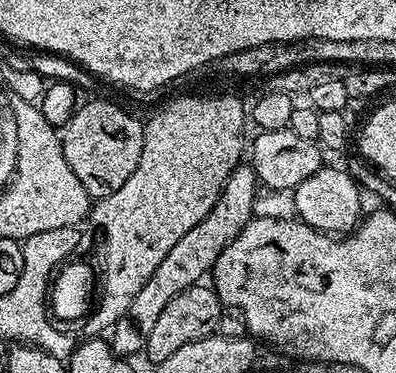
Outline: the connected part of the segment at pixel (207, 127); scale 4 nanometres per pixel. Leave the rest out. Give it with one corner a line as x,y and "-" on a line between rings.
195,93
192,97
175,97
164,109
159,109
151,118
146,118
143,127
141,163
137,171
125,179
124,185
113,195
100,197
92,204
85,222
85,233
95,237
99,246
95,253
99,256
98,272
101,274
101,288
97,293
97,304
82,322
84,338
90,339
115,328
116,323
129,311
133,299
145,287
149,275
157,271
157,266
181,239
181,235
193,231
217,203
221,191
232,171
245,157
243,136
249,128
249,117
243,105
231,93

